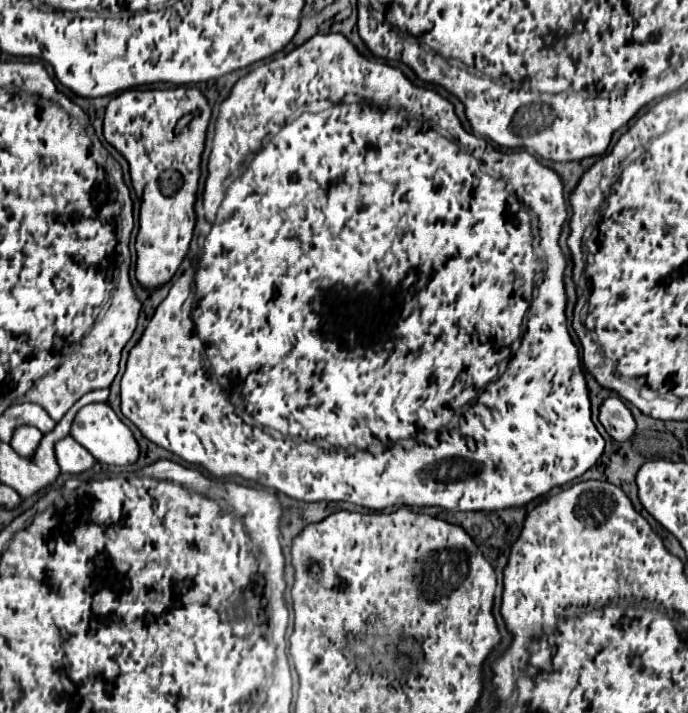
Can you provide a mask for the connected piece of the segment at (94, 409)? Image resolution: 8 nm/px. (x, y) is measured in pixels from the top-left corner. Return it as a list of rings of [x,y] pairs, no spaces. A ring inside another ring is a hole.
[[[92,403],[86,405],[78,411],[78,415],[74,417],[70,435],[90,451],[90,455],[100,461],[100,463],[108,463],[108,465],[130,465],[138,459],[138,443],[132,435],[132,431],[116,417],[116,413],[112,411],[112,407],[108,403]]]

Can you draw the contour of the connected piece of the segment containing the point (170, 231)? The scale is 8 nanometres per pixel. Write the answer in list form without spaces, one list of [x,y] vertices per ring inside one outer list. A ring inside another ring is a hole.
[[[196,87],[128,89],[116,95],[106,107],[104,139],[130,163],[132,187],[140,199],[140,229],[136,237],[136,279],[148,291],[156,291],[164,283],[168,283],[188,253],[188,245],[196,227],[194,203],[198,195],[200,163],[210,117],[212,109],[208,105],[208,99]]]

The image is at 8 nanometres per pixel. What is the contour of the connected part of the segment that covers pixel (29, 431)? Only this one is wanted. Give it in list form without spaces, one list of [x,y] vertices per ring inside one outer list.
[[[22,425],[22,427],[18,427],[18,429],[14,431],[10,445],[12,445],[12,449],[14,449],[18,455],[30,457],[32,451],[36,451],[36,447],[40,445],[40,439],[42,439],[40,429],[36,429],[36,427],[32,427],[32,425]]]

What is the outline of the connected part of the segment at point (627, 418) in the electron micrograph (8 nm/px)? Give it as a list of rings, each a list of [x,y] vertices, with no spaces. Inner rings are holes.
[[[610,397],[600,405],[598,421],[614,441],[628,441],[636,429],[630,409],[618,397]]]

